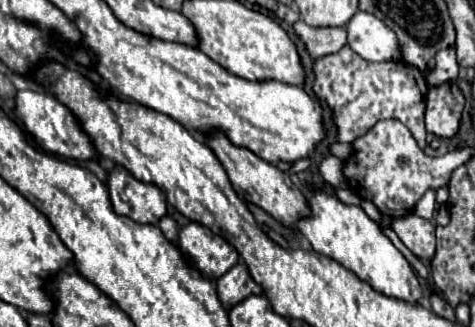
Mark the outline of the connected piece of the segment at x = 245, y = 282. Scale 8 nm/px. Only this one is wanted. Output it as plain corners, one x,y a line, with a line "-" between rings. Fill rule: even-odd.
238,263
228,273
224,273
224,277
216,281
216,289
224,309
232,309
252,293
262,295
262,287
250,277
248,267
244,263

